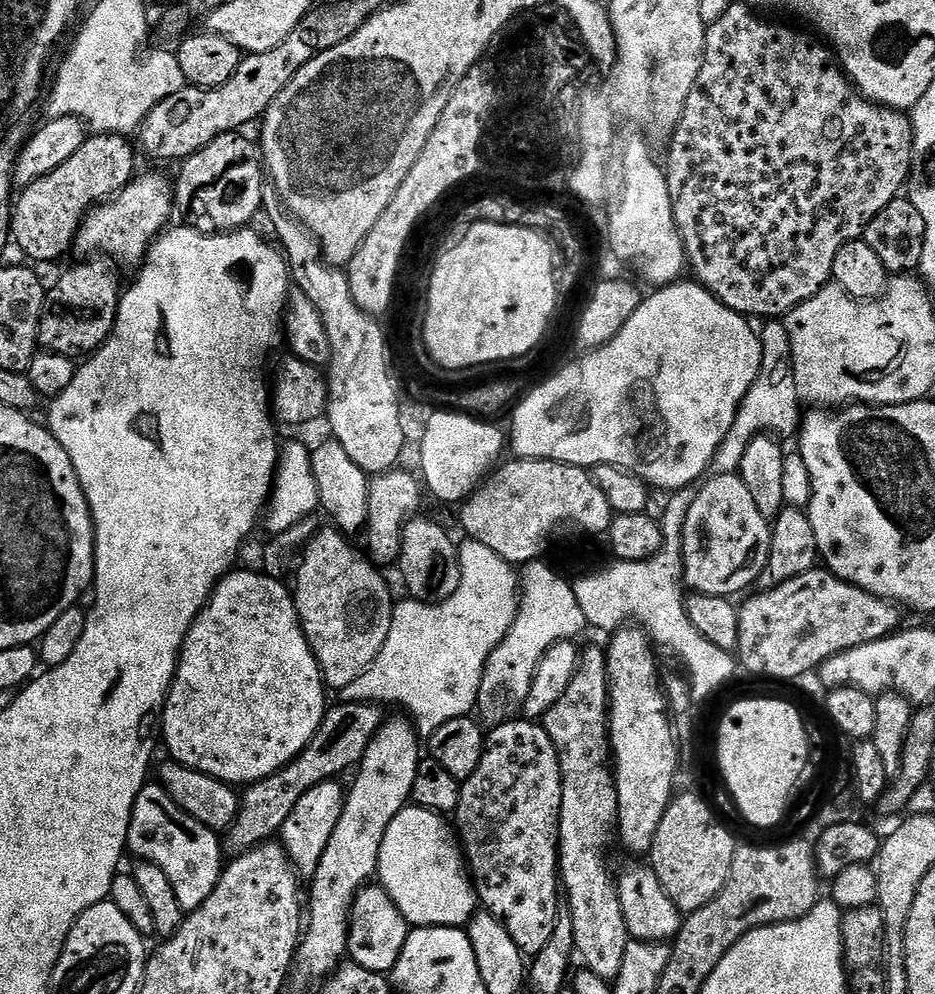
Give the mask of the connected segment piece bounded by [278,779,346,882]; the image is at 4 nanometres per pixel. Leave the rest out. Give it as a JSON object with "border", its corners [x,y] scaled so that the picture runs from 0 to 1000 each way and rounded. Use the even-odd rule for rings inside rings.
{"border":[[[358,784],[340,787],[340,791],[332,791],[332,795],[327,795],[327,799],[319,803],[314,815],[310,815],[310,821],[299,832],[298,848],[303,850],[308,866],[322,886],[333,886],[337,881],[344,867],[344,859],[349,859],[353,839],[357,839],[357,834],[361,831],[361,823],[366,823],[370,793],[364,788],[363,784]]]}

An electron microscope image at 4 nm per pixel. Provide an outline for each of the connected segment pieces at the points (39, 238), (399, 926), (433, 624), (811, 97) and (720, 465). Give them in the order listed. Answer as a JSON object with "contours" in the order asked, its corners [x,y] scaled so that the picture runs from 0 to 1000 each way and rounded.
{"contours":[[[[117,133],[95,136],[90,145],[83,147],[83,152],[72,163],[66,163],[66,167],[62,167],[62,171],[53,171],[53,175],[41,179],[41,183],[28,187],[16,198],[11,222],[11,237],[16,248],[18,245],[34,262],[62,261],[72,249],[78,248],[81,233],[86,230],[94,210],[119,201],[125,193],[141,184],[148,173],[145,157],[148,158],[147,150],[136,137],[123,137]]],[[[390,891],[381,900],[381,906],[376,909],[376,920],[372,923],[372,956],[371,961],[375,969],[387,972],[391,976],[400,976],[412,980],[418,979],[419,974],[426,968],[430,960],[430,952],[434,952],[434,944],[439,937],[439,931],[432,926],[426,911],[418,905],[417,899],[407,891]]],[[[497,542],[495,546],[490,551],[492,556],[492,585],[490,586],[490,594],[486,594],[486,598],[481,598],[481,602],[470,606],[455,606],[431,602],[432,604],[425,603],[420,607],[417,638],[413,638],[413,646],[409,650],[404,662],[400,662],[398,669],[381,683],[379,697],[381,696],[380,703],[382,705],[393,705],[395,703],[394,696],[400,695],[401,692],[428,692],[428,704],[442,716],[440,719],[446,725],[448,725],[447,723],[462,724],[461,726],[474,726],[481,722],[494,722],[502,719],[508,713],[509,705],[513,703],[513,691],[518,681],[518,671],[522,669],[522,660],[538,646],[539,639],[548,633],[548,627],[552,625],[552,611],[555,610],[557,601],[554,599],[554,575],[549,568],[542,567],[536,559],[528,557],[528,553],[524,553],[524,549],[516,549],[516,545]]],[[[783,2],[780,3],[776,14],[768,18],[768,22],[756,25],[751,70],[747,70],[747,78],[738,91],[738,99],[734,99],[732,110],[722,122],[723,134],[719,137],[719,150],[714,153],[712,172],[723,230],[727,233],[732,255],[736,258],[735,269],[744,277],[741,279],[767,302],[771,302],[781,312],[790,314],[793,318],[839,320],[858,304],[871,300],[871,296],[891,285],[890,273],[892,260],[896,260],[896,252],[901,252],[905,243],[921,240],[926,227],[930,227],[930,223],[935,223],[935,219],[939,219],[939,215],[966,194],[963,192],[975,173],[978,142],[974,120],[966,112],[944,109],[941,105],[924,100],[916,92],[911,81],[904,76],[903,69],[892,66],[887,49],[872,35],[863,36],[862,33],[855,32],[851,28],[842,28],[839,24],[825,24],[812,15],[816,16],[807,7],[799,8],[796,4]]],[[[821,324],[811,337],[815,348],[815,368],[813,379],[802,388],[798,400],[794,400],[794,408],[785,421],[785,429],[781,429],[781,437],[768,449],[761,462],[760,474],[771,479],[782,479],[790,476],[794,457],[798,457],[798,449],[806,445],[806,441],[818,437],[829,437],[831,440],[850,440],[858,426],[858,403],[853,396],[853,388],[849,382],[847,371],[847,353],[845,352],[845,336],[837,324]]]]}

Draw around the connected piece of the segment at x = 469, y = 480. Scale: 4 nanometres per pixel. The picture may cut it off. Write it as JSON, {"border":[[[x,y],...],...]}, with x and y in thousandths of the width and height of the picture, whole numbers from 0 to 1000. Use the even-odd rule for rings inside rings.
{"border":[[[482,412],[474,413],[463,413],[458,420],[449,477],[457,494],[459,491],[466,502],[473,505],[489,505],[490,507],[502,501],[534,466],[537,451],[541,449],[541,439],[540,436],[538,439],[536,433],[526,428],[529,426],[504,420],[497,415],[488,415]]]}

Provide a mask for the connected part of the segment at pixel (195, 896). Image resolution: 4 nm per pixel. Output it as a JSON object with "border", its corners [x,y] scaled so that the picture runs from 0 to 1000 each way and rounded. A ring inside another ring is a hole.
{"border":[[[169,787],[155,788],[143,807],[136,856],[150,861],[145,863],[151,866],[169,871],[169,875],[182,883],[182,891],[186,891],[186,899],[190,899],[190,907],[198,920],[212,915],[212,911],[225,903],[242,872],[236,842],[216,831],[216,827],[203,823],[203,819],[199,819],[199,815],[195,815]]]}

